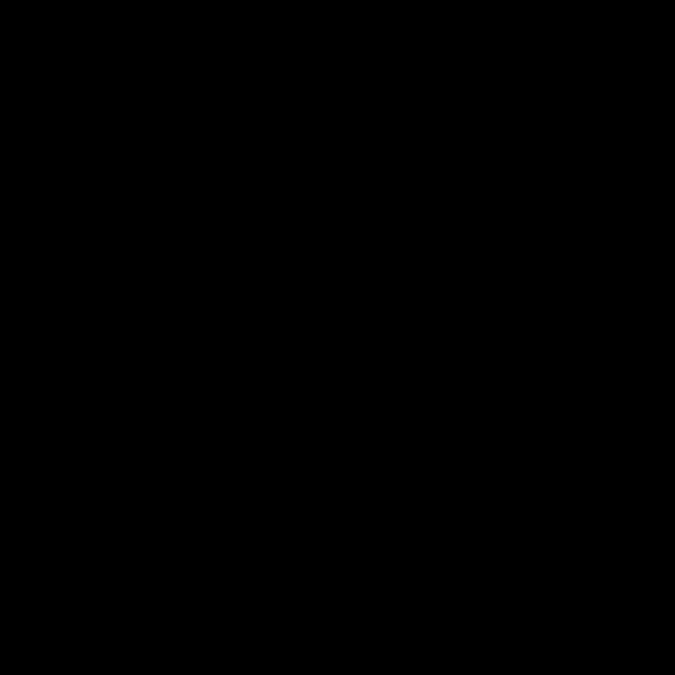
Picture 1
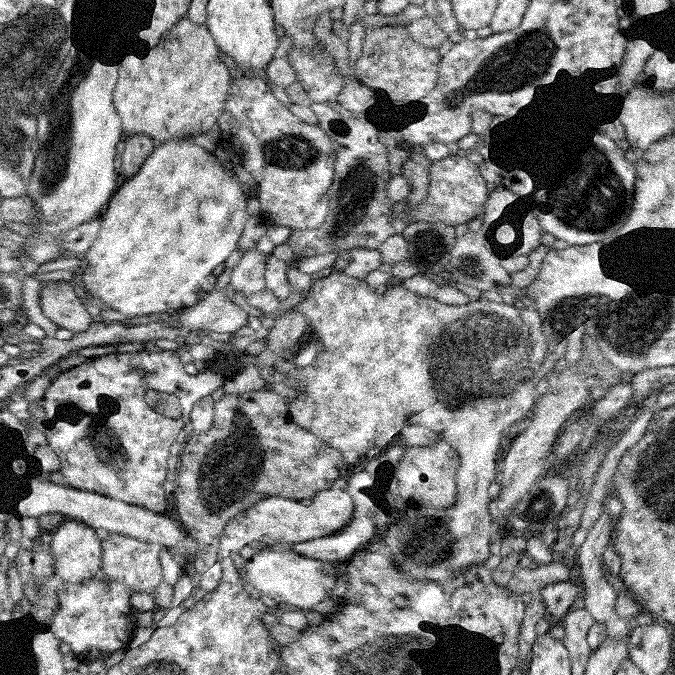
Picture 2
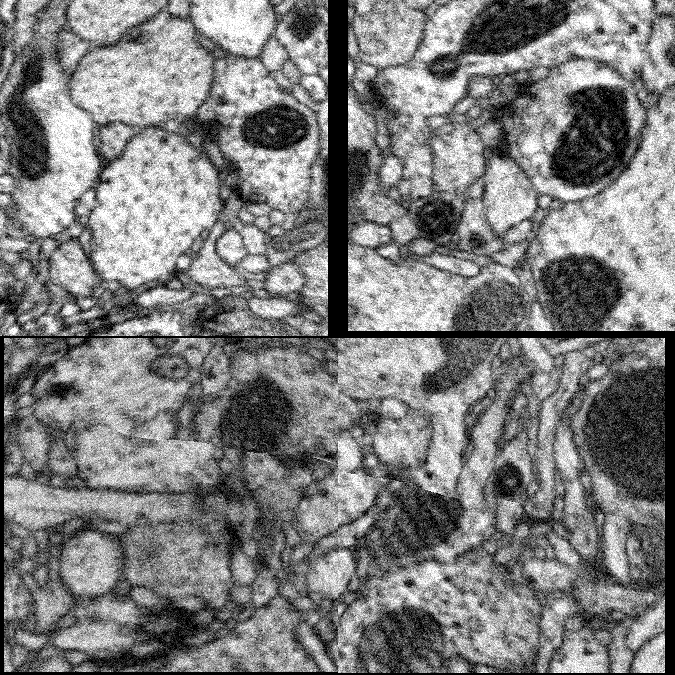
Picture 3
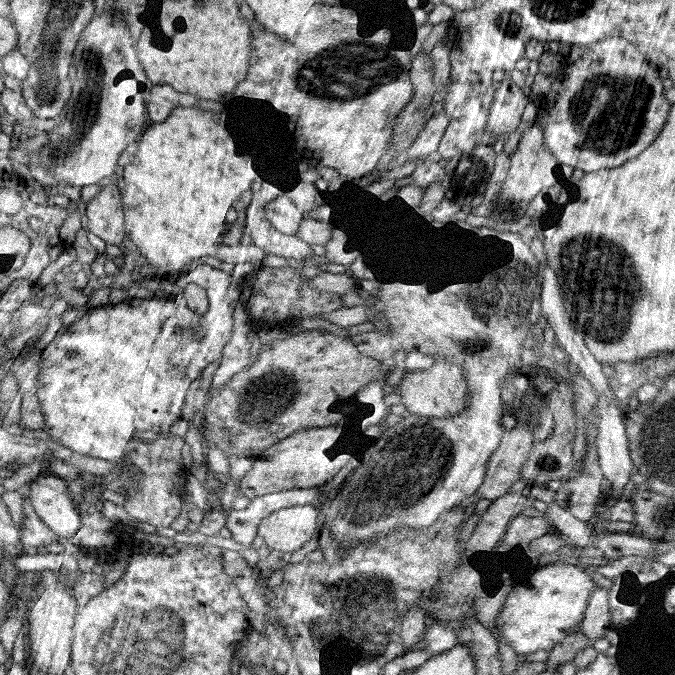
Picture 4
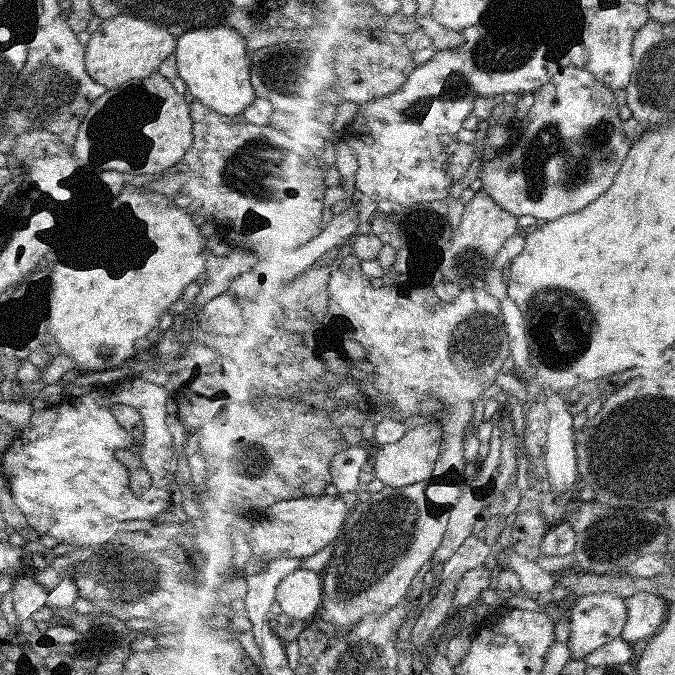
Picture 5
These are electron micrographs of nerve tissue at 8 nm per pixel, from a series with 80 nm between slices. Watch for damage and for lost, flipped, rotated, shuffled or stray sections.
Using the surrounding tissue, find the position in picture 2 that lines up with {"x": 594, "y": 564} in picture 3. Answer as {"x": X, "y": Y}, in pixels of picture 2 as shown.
{"x": 570, "y": 565}

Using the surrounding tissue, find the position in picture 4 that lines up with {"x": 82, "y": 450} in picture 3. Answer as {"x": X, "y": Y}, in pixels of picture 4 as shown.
{"x": 51, "y": 407}

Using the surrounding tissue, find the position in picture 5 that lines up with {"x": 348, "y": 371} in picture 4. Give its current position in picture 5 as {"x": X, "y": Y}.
{"x": 324, "y": 443}

